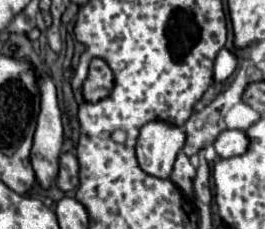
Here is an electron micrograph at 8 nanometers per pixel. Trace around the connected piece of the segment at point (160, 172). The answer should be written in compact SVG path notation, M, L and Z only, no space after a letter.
M151 121L141 129L137 139L139 167L153 177L169 179L177 153L185 143L185 131L181 127Z

